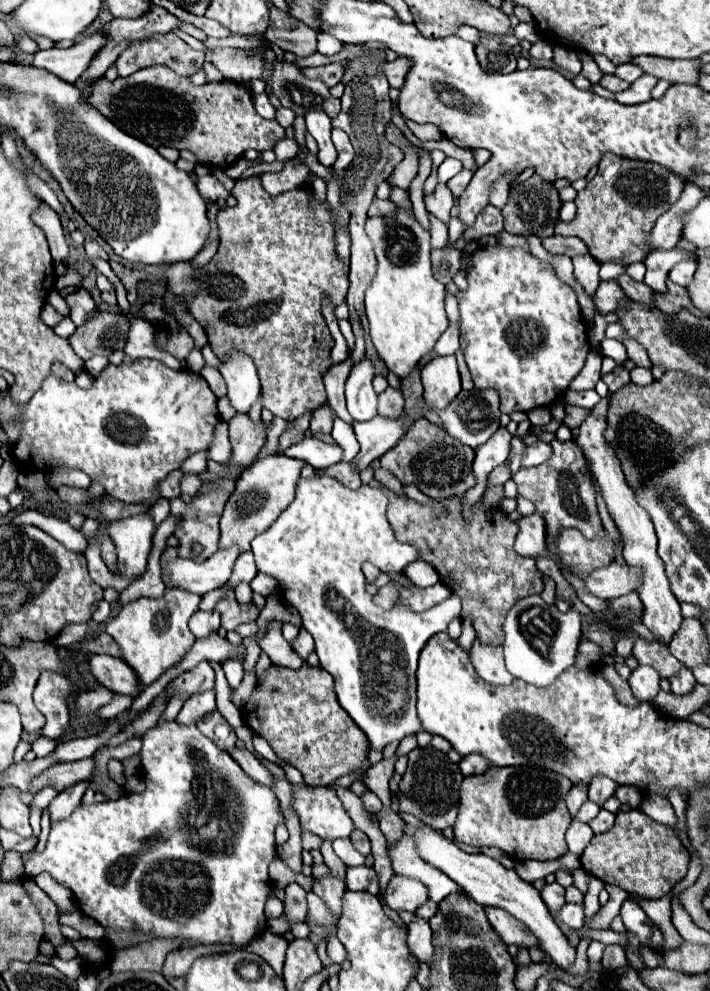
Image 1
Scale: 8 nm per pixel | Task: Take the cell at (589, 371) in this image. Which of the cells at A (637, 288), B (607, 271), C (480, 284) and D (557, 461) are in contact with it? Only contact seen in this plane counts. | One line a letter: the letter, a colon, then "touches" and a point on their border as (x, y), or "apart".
A: apart
B: apart
C: touches (581, 369)
D: apart

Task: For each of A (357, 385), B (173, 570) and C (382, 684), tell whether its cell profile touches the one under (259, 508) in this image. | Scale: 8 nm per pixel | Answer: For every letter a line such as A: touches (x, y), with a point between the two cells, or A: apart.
A: apart
B: touches (230, 548)
C: touches (278, 515)

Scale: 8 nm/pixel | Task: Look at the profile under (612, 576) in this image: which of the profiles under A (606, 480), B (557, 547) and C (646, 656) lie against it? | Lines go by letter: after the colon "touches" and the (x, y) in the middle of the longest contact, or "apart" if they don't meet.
A: touches (637, 573)
B: touches (597, 568)
C: apart

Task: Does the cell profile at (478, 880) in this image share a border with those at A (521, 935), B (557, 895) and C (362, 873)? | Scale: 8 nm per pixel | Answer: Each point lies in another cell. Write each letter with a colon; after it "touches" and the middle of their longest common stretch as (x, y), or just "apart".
A: touches (517, 919)
B: touches (547, 906)
C: apart

